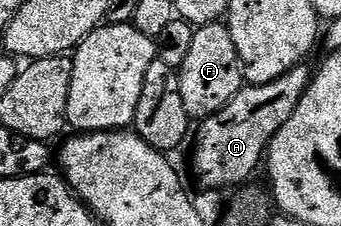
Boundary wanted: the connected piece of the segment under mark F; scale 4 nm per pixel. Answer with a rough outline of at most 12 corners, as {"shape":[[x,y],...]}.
{"shape":[[226,23],[196,27],[178,65],[192,121],[245,87]]}

